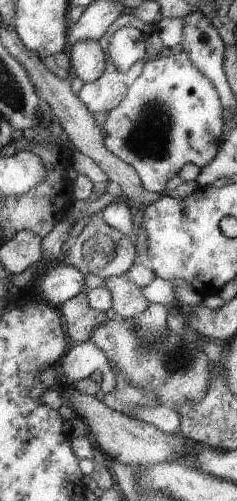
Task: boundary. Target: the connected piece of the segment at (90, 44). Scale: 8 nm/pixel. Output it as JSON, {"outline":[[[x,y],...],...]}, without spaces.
{"outline":[[[82,40],[71,46],[68,54],[73,77],[85,84],[102,77],[105,70],[106,54],[96,40]]]}

